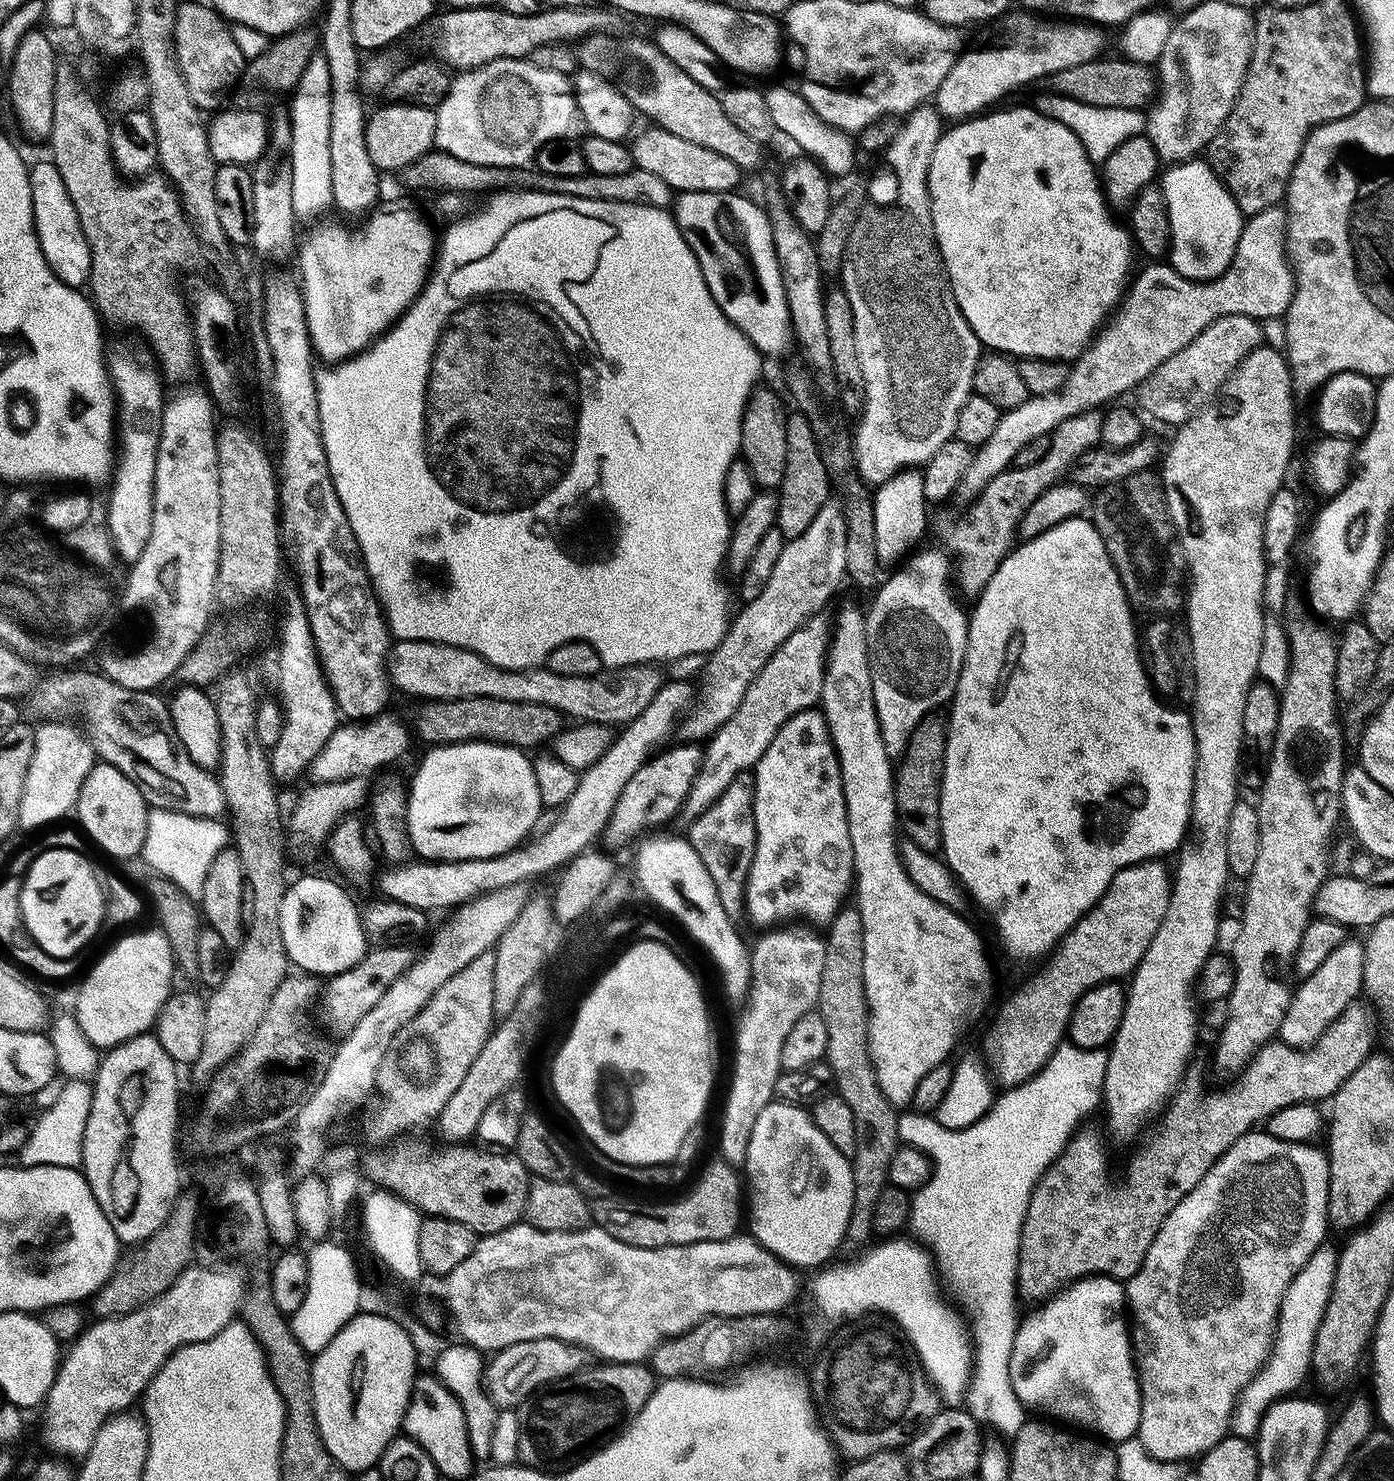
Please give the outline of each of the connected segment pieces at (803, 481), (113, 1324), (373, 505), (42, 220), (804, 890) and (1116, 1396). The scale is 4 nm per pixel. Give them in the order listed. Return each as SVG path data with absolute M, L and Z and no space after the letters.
M802 414L795 415L789 415L786 422L786 474L778 489L780 505L776 519L776 527L782 530L782 534L788 540L793 540L798 538L798 534L803 534L810 527L810 522L814 522L814 514L818 514L818 510L822 510L822 506L829 503L830 500L830 496L828 496L828 483L830 483L828 468L824 464L824 459L820 457L820 446L812 424Z
M228 1262L225 1268L196 1268L197 1266L190 1266L183 1274L176 1279L175 1282L168 1287L161 1296L154 1298L148 1304L142 1305L138 1310L128 1312L124 1316L105 1316L97 1319L97 1324L89 1323L85 1327L84 1331L71 1341L69 1350L67 1349L66 1355L60 1361L60 1368L56 1372L54 1382L50 1386L48 1396L45 1398L42 1405L42 1413L44 1412L44 1440L53 1448L55 1455L60 1458L82 1458L90 1450L90 1446L94 1446L94 1438L98 1438L98 1430L108 1421L112 1416L123 1413L132 1403L139 1401L144 1395L144 1389L147 1388L150 1381L156 1377L158 1370L162 1367L166 1361L172 1357L177 1350L187 1344L193 1344L194 1342L204 1342L215 1336L226 1327L227 1324L233 1323L237 1319L240 1306L244 1302L244 1294L246 1291L246 1272L239 1268L239 1263Z
M504 190L492 198L481 212L468 217L465 215L449 223L452 225L440 244L440 261L433 272L431 269L426 283L421 287L420 295L412 301L404 315L391 325L384 335L376 337L363 352L335 366L325 367L328 368L325 372L317 371L314 376L320 415L320 438L324 443L332 481L352 532L356 536L356 542L360 547L360 559L364 561L368 579L372 581L372 588L376 592L376 597L380 599L380 607L384 609L388 631L397 641L432 640L435 643L464 647L480 655L486 662L506 671L526 671L528 668L541 667L552 649L571 640L581 640L594 646L605 669L630 667L632 664L660 666L663 660L680 660L683 656L694 655L695 652L712 652L722 642L730 623L728 596L724 593L723 582L720 581L720 568L722 572L728 555L726 520L724 524L724 475L730 462L737 459L740 451L740 423L744 417L748 396L759 381L756 379L760 376L761 353L756 351L750 338L746 338L746 334L742 334L742 330L734 327L726 318L726 314L722 314L718 302L714 302L706 286L706 278L702 278L702 266L698 266L694 250L690 250L686 238L682 238L678 230L676 221L664 208L655 208L652 204L594 202L590 198L570 198L531 190Z
M50 160L32 164L28 181L31 188L32 217L36 227L36 237L42 254L54 270L54 274L66 286L83 289L90 274L90 246L86 234L82 234L82 222L78 222L78 210L70 201L69 192L63 185L62 176Z
M809 710L799 712L796 716L791 716L783 726L774 734L774 742L766 746L766 754L755 766L754 775L756 777L756 793L754 794L754 822L756 823L756 849L754 858L750 866L750 874L746 882L744 891L744 912L749 916L758 929L764 930L769 926L780 926L791 921L791 916L805 916L813 925L827 926L836 917L837 912L845 907L847 898L854 888L854 873L852 871L852 847L850 846L850 826L846 818L846 802L844 801L844 791L842 790L842 774L840 773L840 763L836 757L836 751L832 745L832 739L828 733L828 723L824 720L824 713L820 710Z
M1083 1276L1033 1308L1036 1309L1025 1320L1023 1317L1019 1321L1014 1350L1010 1350L1010 1382L1020 1403L1025 1409L1033 1408L1033 1413L1087 1430L1108 1442L1135 1437L1140 1431L1140 1382L1126 1319L1125 1285L1110 1276Z

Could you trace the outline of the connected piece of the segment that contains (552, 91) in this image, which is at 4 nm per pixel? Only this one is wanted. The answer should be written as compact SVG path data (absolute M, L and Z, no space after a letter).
M531 59L520 60L496 60L486 62L485 65L468 71L461 71L455 77L450 86L450 90L446 94L446 98L440 103L439 108L435 109L436 114L436 142L435 147L441 152L458 158L462 162L472 162L478 166L502 166L503 168L519 168L528 166L535 161L536 153L540 151L544 145L549 144L551 140L564 140L567 132L571 130L572 123L577 123L578 113L576 110L576 93L574 84L569 77L562 74L554 74L554 70L542 70L542 66L534 66Z

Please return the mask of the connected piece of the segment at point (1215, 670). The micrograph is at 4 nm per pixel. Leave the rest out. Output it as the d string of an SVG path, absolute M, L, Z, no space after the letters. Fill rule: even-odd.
M1261 346L1255 348L1255 350L1250 353L1250 355L1240 363L1236 371L1232 373L1231 376L1228 377L1228 383L1224 385L1222 389L1222 395L1217 399L1215 402L1208 405L1207 408L1202 409L1202 411L1197 414L1194 418L1190 418L1186 421L1185 424L1179 425L1175 429L1176 437L1172 440L1172 445L1169 448L1166 448L1166 451L1163 453L1162 456L1162 465L1164 464L1164 469L1159 469L1158 475L1160 477L1160 481L1164 483L1164 497L1166 498L1166 506L1168 507L1168 513L1170 514L1170 518L1172 519L1172 527L1175 528L1176 534L1178 537L1178 543L1180 545L1181 552L1184 553L1184 562L1186 565L1186 572L1190 579L1187 581L1186 584L1186 612L1188 608L1188 633L1186 633L1186 639L1190 645L1190 657L1192 656L1192 665L1190 665L1190 671L1192 674L1192 684L1194 685L1194 689L1196 688L1196 693L1192 696L1192 708L1190 707L1190 715L1192 718L1192 733L1194 734L1194 738L1196 739L1196 765L1194 766L1194 782L1192 783L1192 809L1190 810L1190 814L1188 815L1188 831L1184 837L1184 843L1180 845L1178 849L1178 857L1180 856L1180 861L1177 862L1176 868L1174 864L1174 879L1172 882L1172 897L1170 898L1170 906L1166 910L1166 918L1162 918L1162 926L1158 926L1158 934L1154 934L1154 942L1150 942L1150 946L1146 950L1146 954L1142 958L1142 962L1139 966L1136 967L1136 971L1132 973L1130 977L1130 983L1127 985L1126 988L1126 999L1124 1002L1124 1013L1122 1014L1122 1022L1118 1026L1118 1030L1116 1031L1116 1036L1113 1038L1110 1047L1107 1049L1108 1053L1108 1065L1106 1066L1106 1078L1104 1079L1104 1094L1102 1097L1102 1108L1103 1111L1108 1111L1108 1128L1110 1131L1113 1132L1114 1135L1117 1136L1120 1140L1132 1140L1135 1138L1136 1134L1143 1130L1144 1126L1150 1121L1155 1121L1157 1116L1160 1113L1163 1113L1170 1097L1175 1093L1176 1089L1180 1087L1185 1075L1186 1069L1189 1067L1188 1059L1192 1056L1192 1051L1196 1048L1196 1004L1198 1005L1197 997L1194 995L1194 989L1197 987L1198 981L1200 979L1200 971L1204 968L1204 964L1207 962L1208 957L1212 955L1214 949L1217 947L1216 944L1216 931L1220 928L1220 899L1224 896L1224 887L1227 886L1228 880L1230 881L1230 873L1228 871L1228 863L1226 862L1226 830L1230 826L1230 810L1234 810L1234 806L1238 802L1238 796L1236 796L1236 791L1241 791L1241 776L1240 776L1240 751L1242 750L1242 736L1243 736L1243 728L1242 728L1242 716L1243 711L1245 709L1246 703L1246 696L1247 692L1250 690L1252 684L1257 679L1257 672L1259 670L1258 666L1258 656L1261 653L1262 647L1262 634L1263 634L1263 620L1264 620L1264 611L1265 611L1265 602L1264 602L1264 572L1266 567L1266 561L1264 559L1264 547L1262 546L1262 526L1266 522L1266 506L1270 506L1270 498L1274 498L1274 494L1280 487L1285 483L1284 475L1288 472L1288 463L1292 460L1292 451L1296 448L1296 424L1292 421L1292 415L1295 414L1296 408L1292 405L1292 396L1294 397L1294 389L1292 386L1292 369L1288 367L1287 359L1279 351L1269 347L1269 346ZM1184 500L1186 503L1192 507L1192 512L1196 516L1184 516Z

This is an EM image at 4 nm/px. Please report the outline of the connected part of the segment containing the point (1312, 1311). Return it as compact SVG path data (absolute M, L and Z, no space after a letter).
M1320 1244L1318 1250L1310 1254L1306 1266L1302 1266L1302 1270L1298 1270L1298 1274L1290 1282L1276 1319L1276 1338L1272 1342L1272 1351L1268 1353L1268 1360L1242 1390L1236 1402L1236 1411L1232 1413L1230 1425L1231 1435L1255 1437L1268 1407L1276 1400L1293 1395L1299 1389L1296 1387L1307 1376L1309 1379L1314 1338L1318 1334L1318 1326L1322 1322L1322 1314L1326 1310L1326 1302L1330 1302L1330 1290L1334 1286L1338 1252L1335 1247L1332 1249L1330 1244Z

